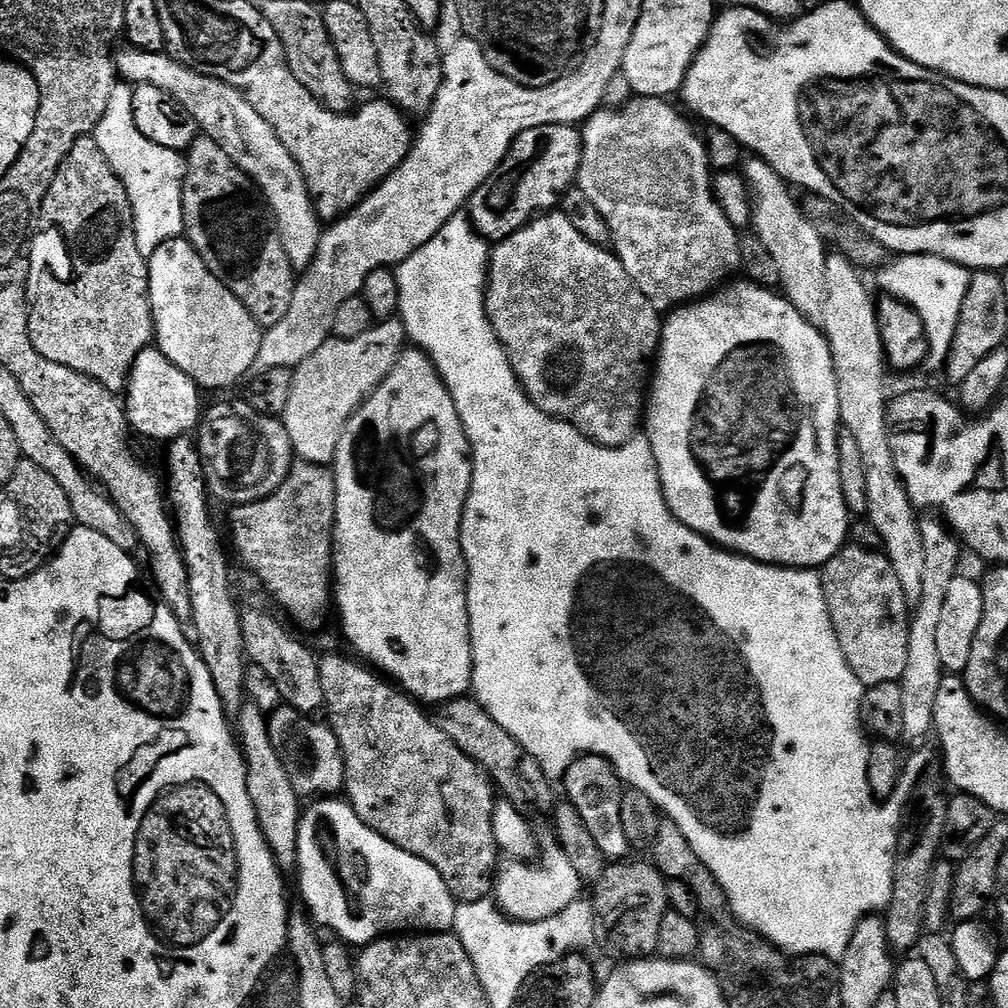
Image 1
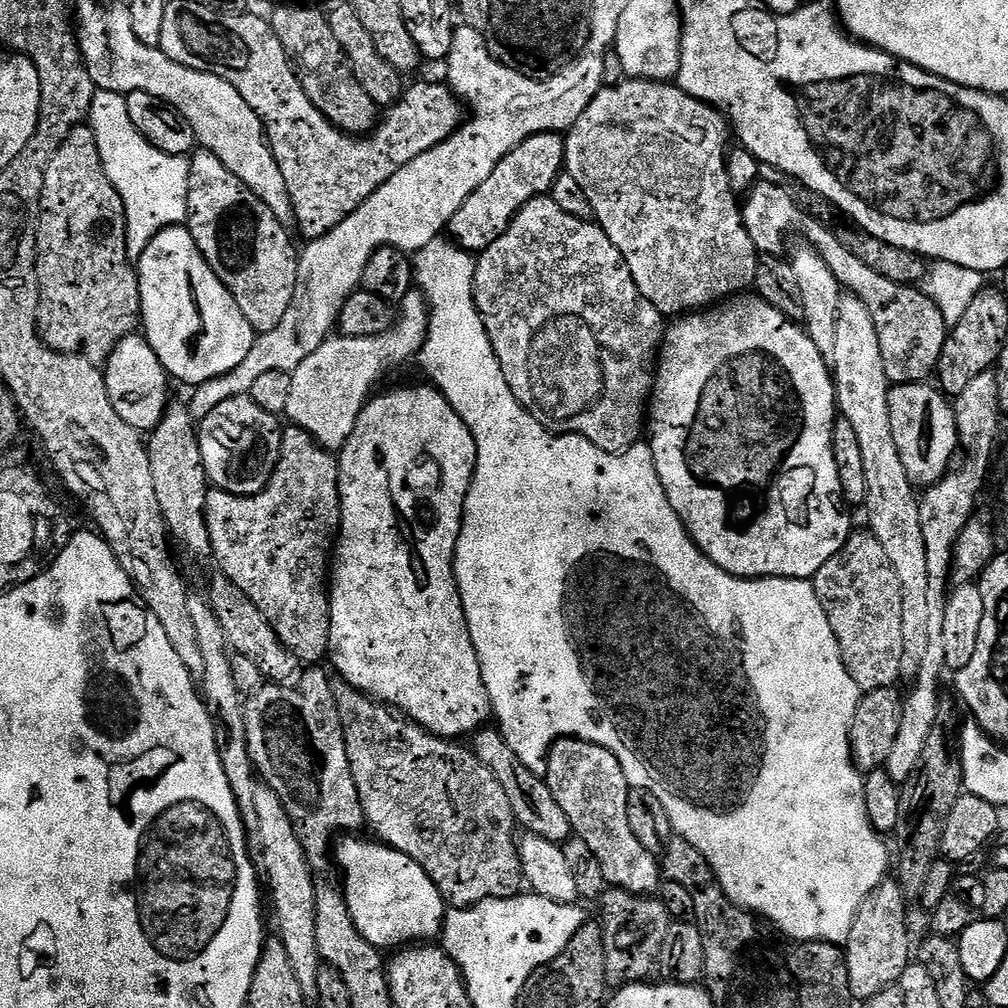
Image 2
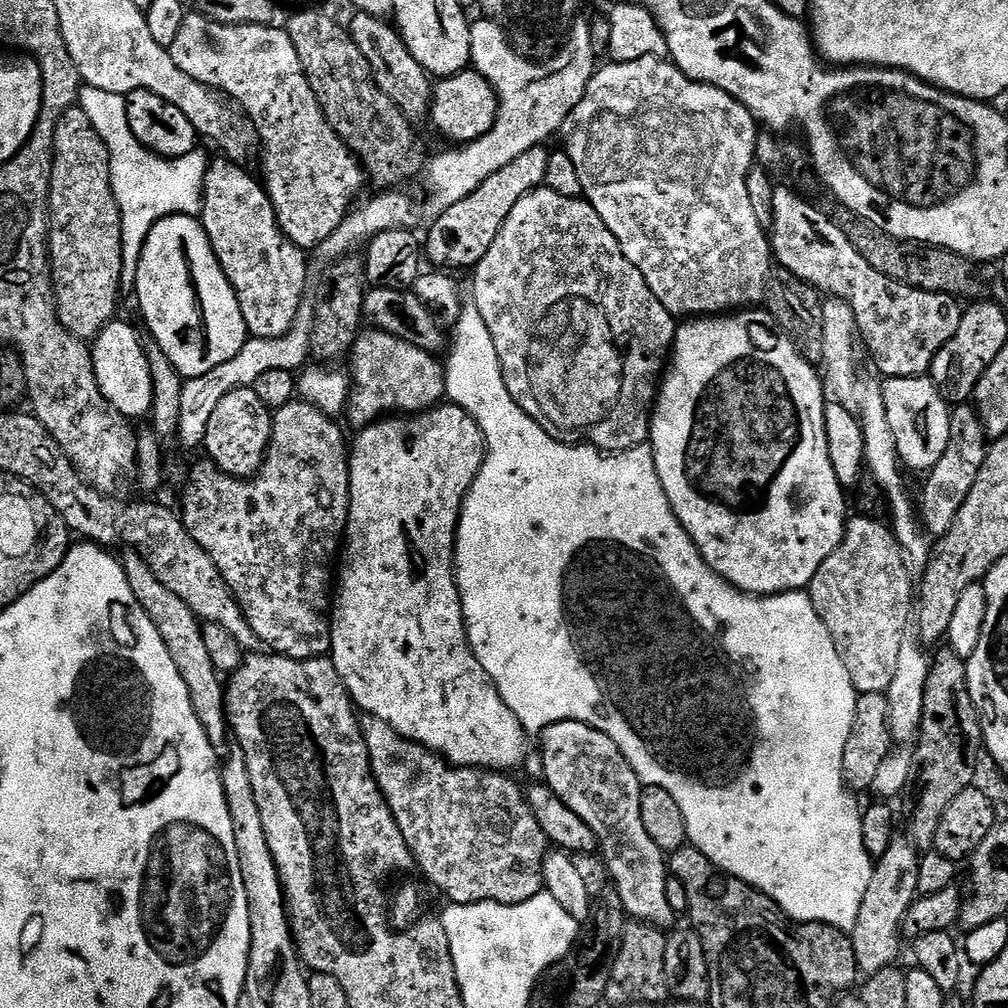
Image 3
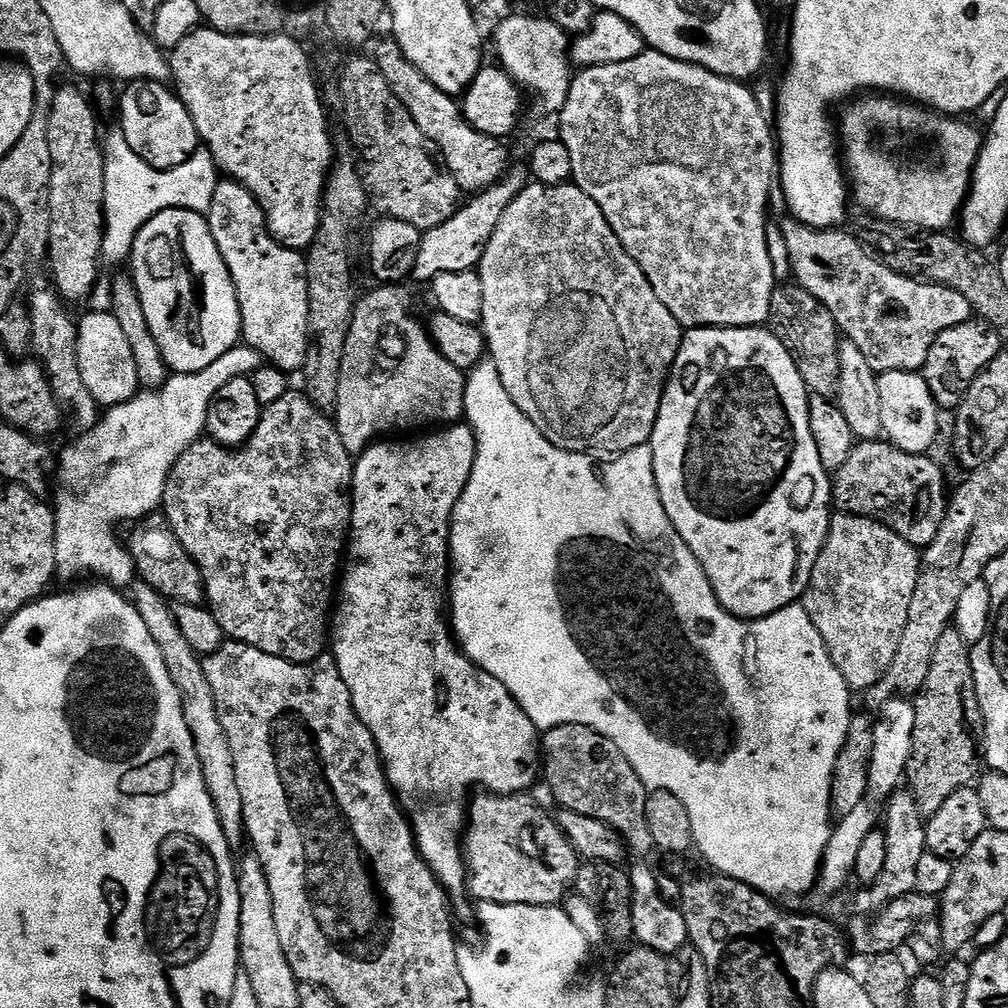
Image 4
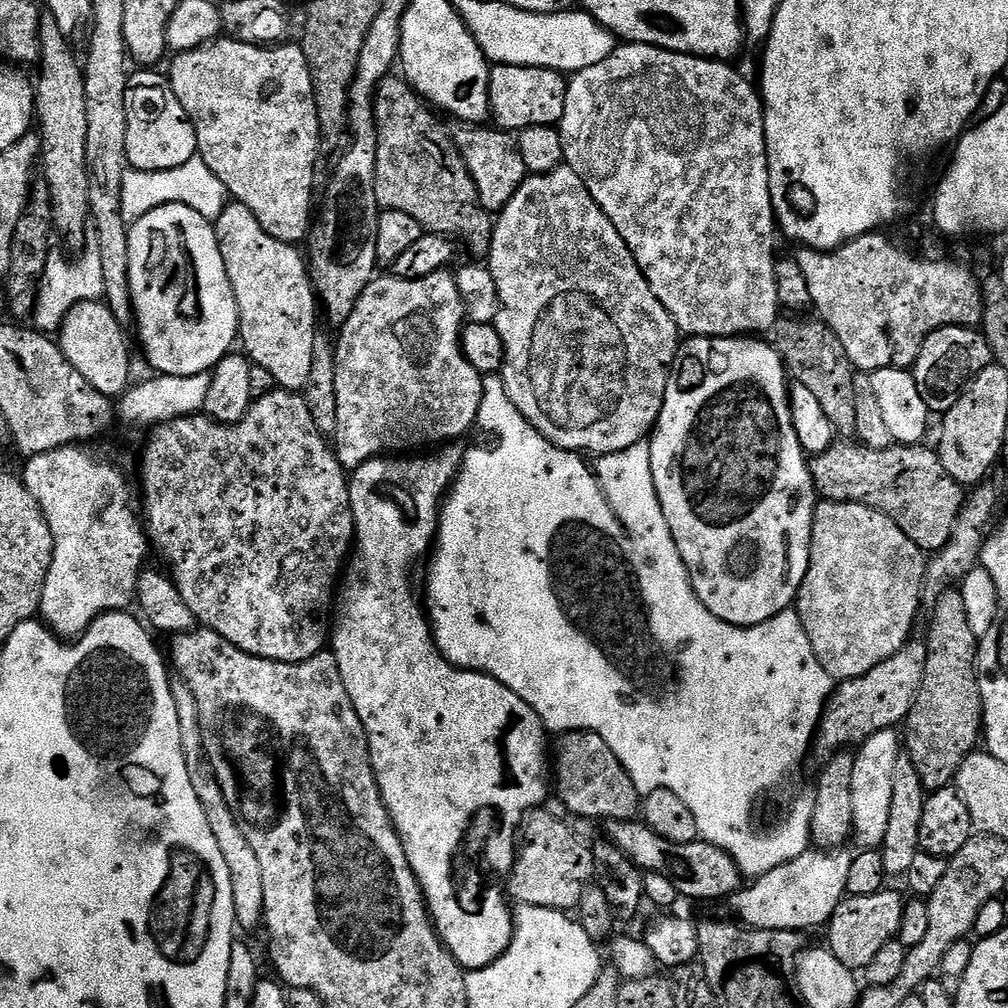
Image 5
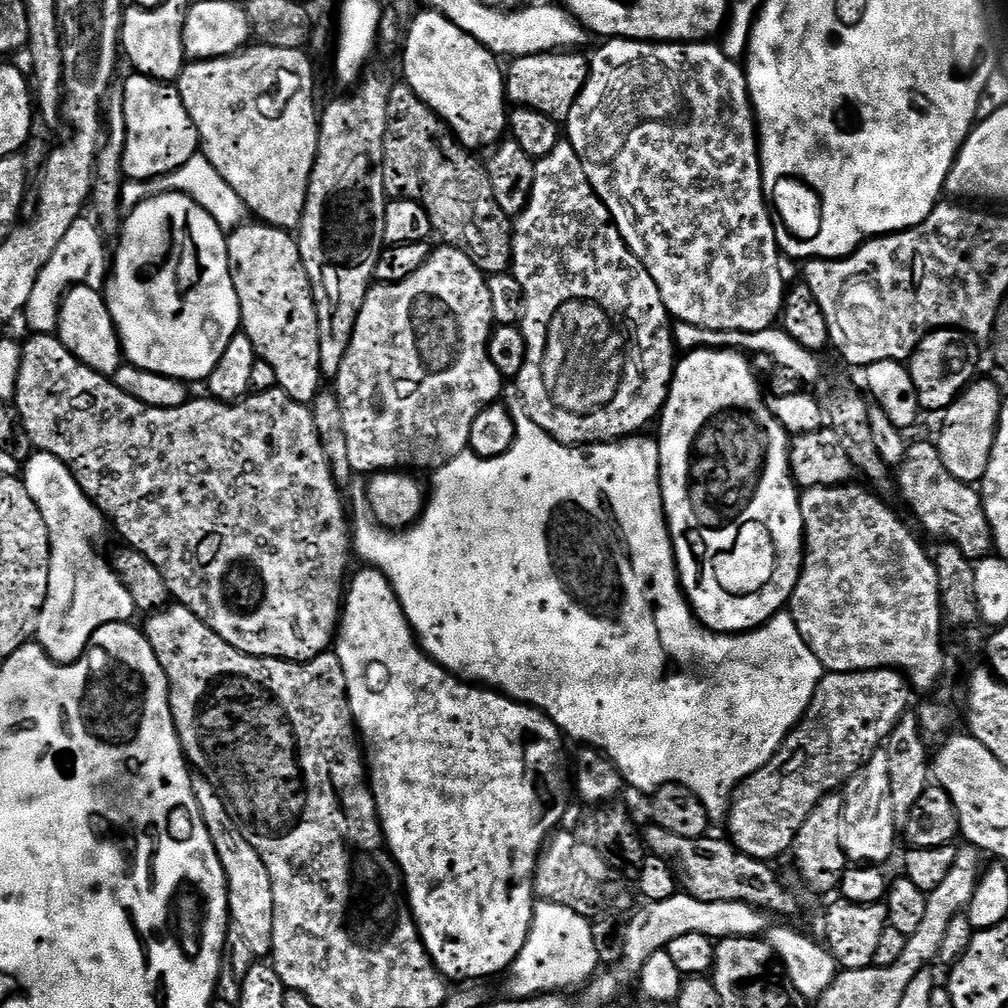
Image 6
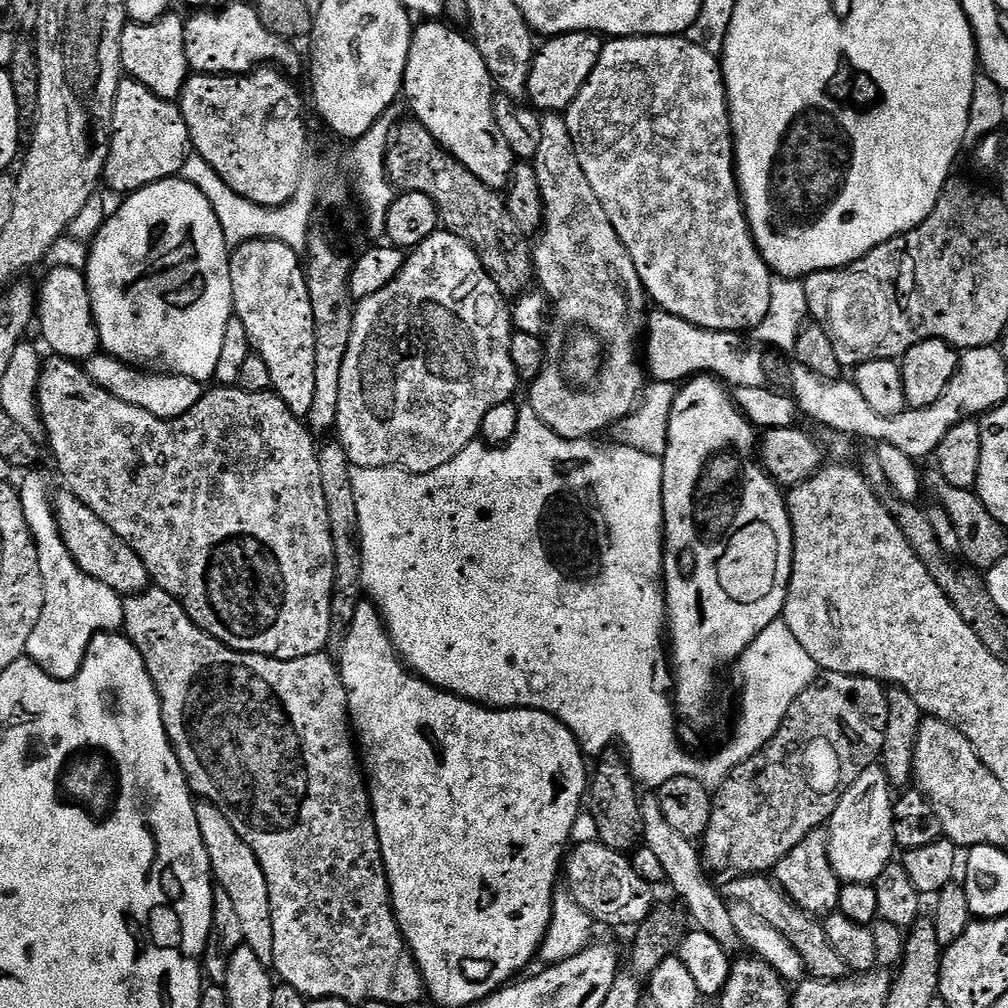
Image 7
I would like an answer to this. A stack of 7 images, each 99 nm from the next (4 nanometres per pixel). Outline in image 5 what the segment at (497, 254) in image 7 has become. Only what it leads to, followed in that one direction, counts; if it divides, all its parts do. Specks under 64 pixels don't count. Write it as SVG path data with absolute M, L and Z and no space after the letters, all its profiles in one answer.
M396 74L388 75L376 88L376 105L372 113L376 116L378 130L374 190L381 209L402 210L402 214L410 214L410 218L417 220L425 233L455 238L457 241L460 239L476 255L473 257L487 257L492 245L493 213L480 205L474 178L468 173L466 162L457 150L449 129L444 129L436 121L437 113L426 106L420 93L407 80Z

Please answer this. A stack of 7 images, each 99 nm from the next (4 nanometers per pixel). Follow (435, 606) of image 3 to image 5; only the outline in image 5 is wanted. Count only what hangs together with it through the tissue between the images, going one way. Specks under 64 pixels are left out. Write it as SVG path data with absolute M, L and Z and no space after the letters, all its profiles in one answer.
M460 446L441 447L433 451L436 452L433 456L416 454L411 458L373 458L351 473L348 493L352 499L352 517L356 527L354 551L351 553L350 563L342 576L343 592L338 600L338 615L335 617L334 631L330 636L330 648L340 667L342 682L346 682L346 694L350 694L350 702L354 702L354 710L366 730L372 769L376 775L384 805L388 807L396 833L400 835L400 841L406 850L406 858L418 878L420 889L424 892L424 900L428 903L428 915L432 917L432 923L436 925L440 941L448 947L448 953L460 963L461 968L475 970L493 964L508 949L512 941L514 912L511 907L508 909L510 900L505 889L501 885L500 889L492 881L492 876L500 876L503 872L504 875L511 873L514 853L518 848L518 833L528 813L539 809L544 801L549 799L550 740L548 744L548 739L550 736L536 711L525 700L518 698L514 690L498 682L487 671L458 668L441 654L440 648L436 645L436 637L432 635L432 626L426 615L425 605L421 597L419 600L415 590L412 589L412 571L423 560L425 563L426 557L433 551L436 530L440 526L442 501L451 489L457 474L460 473L460 467L464 465L465 449L456 447Z

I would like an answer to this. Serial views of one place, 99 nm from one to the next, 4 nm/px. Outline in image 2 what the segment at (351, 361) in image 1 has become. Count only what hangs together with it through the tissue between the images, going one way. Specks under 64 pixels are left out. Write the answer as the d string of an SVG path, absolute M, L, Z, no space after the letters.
M413 290L406 294L404 300L398 304L398 322L392 325L390 330L386 330L377 336L367 336L366 338L354 338L353 336L337 335L324 341L302 366L298 366L292 374L290 382L290 399L286 405L284 416L287 417L295 427L306 430L322 445L329 450L339 450L344 447L350 434L354 434L354 426L358 422L358 414L368 403L373 395L376 383L380 380L380 371L387 366L391 360L400 360L404 356L404 336L408 340L423 342L428 336L428 318L430 309L427 299L420 290Z

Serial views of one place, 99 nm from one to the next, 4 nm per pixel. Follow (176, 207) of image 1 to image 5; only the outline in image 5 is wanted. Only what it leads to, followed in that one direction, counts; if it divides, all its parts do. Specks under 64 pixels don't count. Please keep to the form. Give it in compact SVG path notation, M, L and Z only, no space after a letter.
M193 158L180 168L162 170L161 172L125 171L122 182L122 210L124 219L135 222L150 214L150 210L167 204L185 204L190 210L198 210L202 218L215 222L224 209L226 193L222 182L212 173L210 166L199 158Z

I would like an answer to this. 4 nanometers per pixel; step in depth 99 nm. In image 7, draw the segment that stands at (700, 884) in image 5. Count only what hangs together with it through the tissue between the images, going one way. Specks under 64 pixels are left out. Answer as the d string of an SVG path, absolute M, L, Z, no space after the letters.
M753 874L751 876L733 875L728 885L723 885L722 895L725 900L734 904L745 904L762 918L762 922L774 926L798 950L804 963L804 971L814 980L843 980L849 975L846 962L838 958L834 946L826 938L823 923L813 913L802 910L784 893L784 889L768 874Z

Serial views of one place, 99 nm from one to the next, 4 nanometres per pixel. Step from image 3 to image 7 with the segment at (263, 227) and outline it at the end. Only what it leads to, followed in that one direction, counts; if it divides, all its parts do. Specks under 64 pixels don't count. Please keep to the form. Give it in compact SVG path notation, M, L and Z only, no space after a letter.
M251 240L245 244L237 244L231 249L228 265L230 266L230 282L232 283L232 306L234 315L240 319L242 326L246 326L246 334L252 343L252 351L255 355L262 358L262 362L266 362L266 367L270 370L270 378L272 379L271 391L282 398L282 402L286 402L286 406L290 406L290 410L301 418L307 417L310 405L314 402L314 310L310 302L310 294L308 293L308 278L306 275L305 265L298 257L297 249L286 246L277 240Z

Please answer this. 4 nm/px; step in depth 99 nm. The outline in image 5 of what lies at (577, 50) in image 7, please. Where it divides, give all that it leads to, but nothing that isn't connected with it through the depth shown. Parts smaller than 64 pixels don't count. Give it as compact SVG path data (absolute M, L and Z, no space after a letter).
M497 64L488 74L488 102L495 123L504 130L530 126L559 125L566 110L568 80L565 73L550 68Z

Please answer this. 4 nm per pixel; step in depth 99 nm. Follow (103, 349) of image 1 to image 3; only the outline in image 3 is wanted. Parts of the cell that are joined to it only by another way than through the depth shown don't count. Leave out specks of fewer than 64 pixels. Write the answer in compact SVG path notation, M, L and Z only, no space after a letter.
M79 106L66 110L66 114L58 118L54 146L56 150L52 158L52 179L48 181L48 258L52 274L52 295L60 325L79 340L91 342L110 321L117 319L116 303L120 300L122 283L122 218L112 189L110 154L102 138L98 138L98 130L90 126L90 118L86 118Z

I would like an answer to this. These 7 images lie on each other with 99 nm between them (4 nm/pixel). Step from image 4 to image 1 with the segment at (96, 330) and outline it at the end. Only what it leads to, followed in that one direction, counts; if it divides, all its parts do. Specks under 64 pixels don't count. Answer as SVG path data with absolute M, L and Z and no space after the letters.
M144 348L128 375L126 415L131 431L141 432L152 440L164 440L163 442L195 433L202 419L200 395L202 392L198 385L186 373L178 370L178 366L171 364L159 348Z

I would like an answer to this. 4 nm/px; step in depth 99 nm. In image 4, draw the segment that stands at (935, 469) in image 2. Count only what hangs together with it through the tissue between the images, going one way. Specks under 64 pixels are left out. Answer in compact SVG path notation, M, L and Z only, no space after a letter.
M881 372L879 378L884 436L907 452L927 453L940 432L942 412L936 407L936 399L930 394L930 386L926 386L923 375L920 372Z

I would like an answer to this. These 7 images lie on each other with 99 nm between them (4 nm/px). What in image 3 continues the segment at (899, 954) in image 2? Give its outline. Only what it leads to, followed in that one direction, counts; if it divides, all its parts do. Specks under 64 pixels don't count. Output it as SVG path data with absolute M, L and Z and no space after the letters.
M894 838L889 849L875 861L866 898L858 906L858 922L851 930L856 967L861 973L871 974L897 963L896 955L902 945L904 919L918 895L918 866L921 853L907 838Z

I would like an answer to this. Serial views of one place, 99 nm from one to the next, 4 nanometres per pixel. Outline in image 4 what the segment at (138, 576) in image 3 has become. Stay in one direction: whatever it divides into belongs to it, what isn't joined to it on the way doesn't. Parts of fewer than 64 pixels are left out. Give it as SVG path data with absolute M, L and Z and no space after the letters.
M136 582L131 585L130 599L136 605L138 614L142 614L146 630L150 630L154 642L158 642L158 650L162 650L162 662L166 662L166 670L170 670L170 678L174 678L174 686L182 702L182 714L186 718L186 726L190 726L194 750L198 750L198 762L202 762L202 774L208 783L208 793L212 796L220 825L226 834L226 842L233 850L240 850L246 844L242 793L238 791L234 754L230 750L226 730L222 730L222 718L214 702L214 690L210 690L210 681L206 678L203 659L192 649L190 642L186 642L182 630L178 630L173 605L162 594L158 594L158 590L149 584Z

